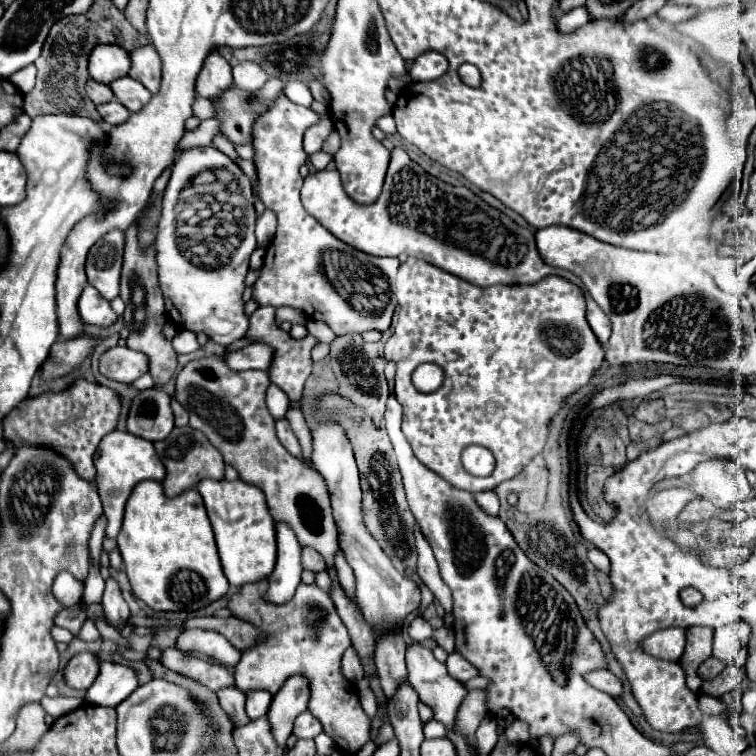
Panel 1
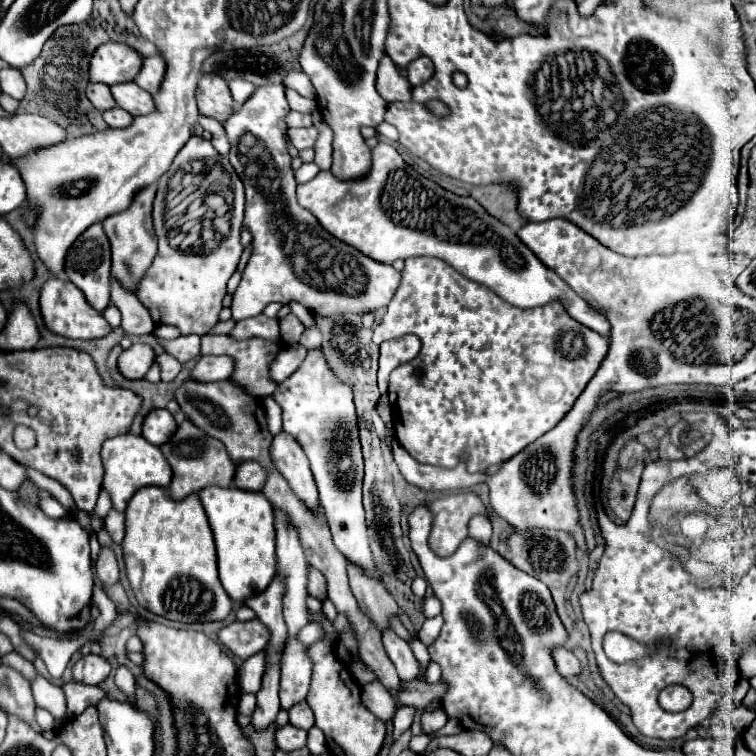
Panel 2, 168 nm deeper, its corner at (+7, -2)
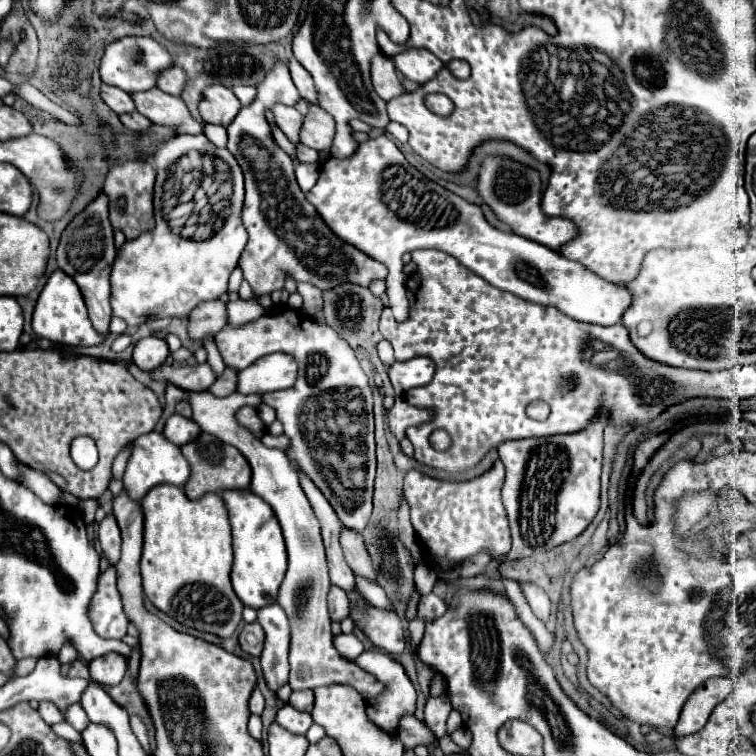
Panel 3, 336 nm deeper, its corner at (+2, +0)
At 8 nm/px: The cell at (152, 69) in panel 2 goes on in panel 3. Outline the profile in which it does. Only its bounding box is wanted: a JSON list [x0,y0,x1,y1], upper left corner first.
[157,67,189,95]

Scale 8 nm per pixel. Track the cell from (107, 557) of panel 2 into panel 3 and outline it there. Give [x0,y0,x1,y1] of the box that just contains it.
[97,513,121,565]

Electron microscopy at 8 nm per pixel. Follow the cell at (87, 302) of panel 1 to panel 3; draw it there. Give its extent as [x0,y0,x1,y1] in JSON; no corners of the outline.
[33,269,103,347]

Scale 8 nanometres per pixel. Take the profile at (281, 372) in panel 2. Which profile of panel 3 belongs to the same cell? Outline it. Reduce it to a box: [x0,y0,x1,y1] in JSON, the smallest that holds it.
[237,353,297,395]

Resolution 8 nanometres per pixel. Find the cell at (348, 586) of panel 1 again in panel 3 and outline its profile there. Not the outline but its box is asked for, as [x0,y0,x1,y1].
[399,715,437,749]

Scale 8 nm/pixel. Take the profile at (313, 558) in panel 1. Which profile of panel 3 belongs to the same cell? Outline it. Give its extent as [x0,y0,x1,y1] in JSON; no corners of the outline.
[329,585,349,621]

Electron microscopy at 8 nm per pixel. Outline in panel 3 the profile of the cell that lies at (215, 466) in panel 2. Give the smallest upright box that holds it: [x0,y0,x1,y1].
[181,433,251,499]

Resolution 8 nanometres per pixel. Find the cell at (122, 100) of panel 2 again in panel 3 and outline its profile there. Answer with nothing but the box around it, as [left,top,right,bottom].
[131,89,203,135]

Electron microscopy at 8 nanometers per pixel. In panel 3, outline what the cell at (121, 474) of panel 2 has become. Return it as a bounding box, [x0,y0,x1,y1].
[123,431,191,499]

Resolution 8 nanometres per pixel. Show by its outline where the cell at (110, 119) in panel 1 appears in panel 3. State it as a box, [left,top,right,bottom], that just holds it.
[121,111,153,131]

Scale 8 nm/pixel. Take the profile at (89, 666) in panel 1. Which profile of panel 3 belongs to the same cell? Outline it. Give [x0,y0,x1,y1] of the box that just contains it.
[89,653,127,685]

